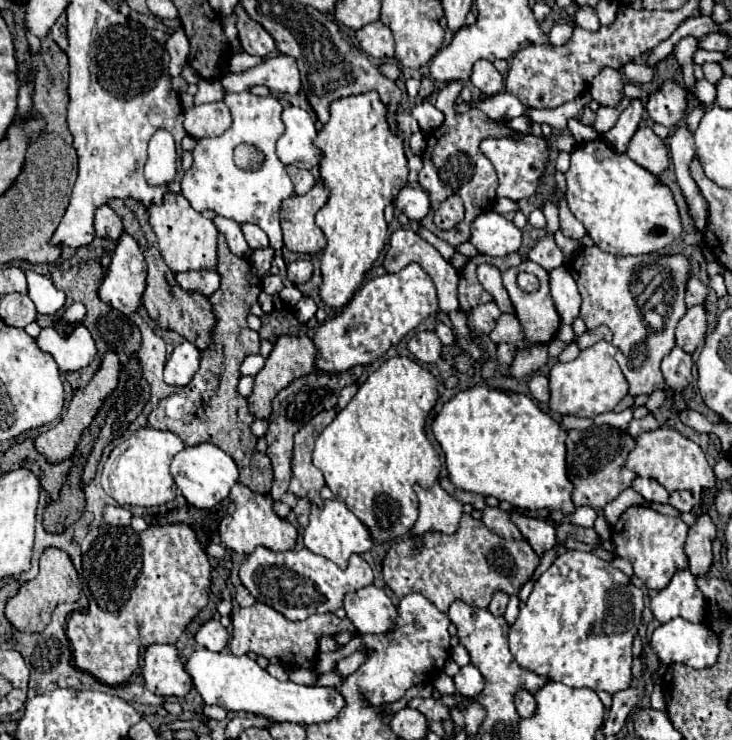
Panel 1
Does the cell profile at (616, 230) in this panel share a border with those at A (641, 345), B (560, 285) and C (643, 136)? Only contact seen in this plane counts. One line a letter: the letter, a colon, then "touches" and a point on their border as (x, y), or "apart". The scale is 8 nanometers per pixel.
A: touches (624, 254)
B: apart
C: touches (640, 165)

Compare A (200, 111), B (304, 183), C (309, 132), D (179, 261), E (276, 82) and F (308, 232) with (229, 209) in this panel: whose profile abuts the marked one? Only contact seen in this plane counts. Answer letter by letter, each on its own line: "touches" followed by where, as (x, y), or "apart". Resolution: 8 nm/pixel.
A: touches (227, 128)
B: touches (290, 179)
C: touches (280, 137)
D: touches (189, 203)
E: touches (237, 92)
F: touches (279, 220)

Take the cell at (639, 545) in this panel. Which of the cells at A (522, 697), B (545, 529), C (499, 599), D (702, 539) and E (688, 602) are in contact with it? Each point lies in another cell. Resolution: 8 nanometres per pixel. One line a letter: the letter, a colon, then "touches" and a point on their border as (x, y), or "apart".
A: apart
B: apart
C: apart
D: touches (684, 547)
E: touches (670, 579)

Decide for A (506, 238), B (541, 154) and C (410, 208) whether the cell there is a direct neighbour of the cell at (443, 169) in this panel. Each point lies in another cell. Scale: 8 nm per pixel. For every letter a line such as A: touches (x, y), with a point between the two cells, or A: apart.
A: touches (473, 220)
B: touches (490, 160)
C: touches (428, 198)

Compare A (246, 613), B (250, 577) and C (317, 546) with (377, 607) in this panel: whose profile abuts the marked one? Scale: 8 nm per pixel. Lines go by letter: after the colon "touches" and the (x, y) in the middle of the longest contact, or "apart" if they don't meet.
A: touches (353, 624)
B: touches (355, 590)
C: apart

